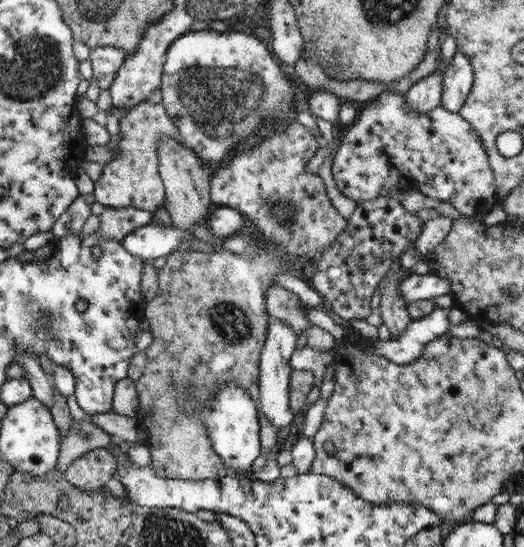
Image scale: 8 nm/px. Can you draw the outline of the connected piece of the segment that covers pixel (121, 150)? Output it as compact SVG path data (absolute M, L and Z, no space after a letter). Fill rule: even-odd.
M142 102L123 114L119 120L121 140L116 156L104 165L101 177L94 181L96 202L106 208L121 209L135 207L155 214L165 201L163 179L160 177L160 155L158 154L161 138L173 138L183 143L177 127L169 117L165 106L152 102Z

